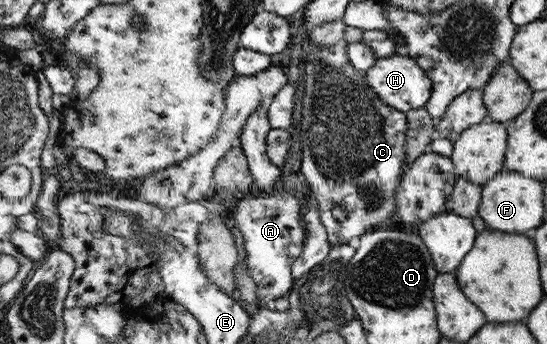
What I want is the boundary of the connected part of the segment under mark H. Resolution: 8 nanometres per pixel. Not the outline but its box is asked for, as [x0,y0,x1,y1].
[363,53,433,113]

